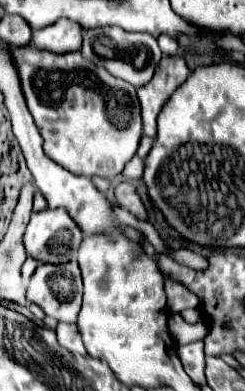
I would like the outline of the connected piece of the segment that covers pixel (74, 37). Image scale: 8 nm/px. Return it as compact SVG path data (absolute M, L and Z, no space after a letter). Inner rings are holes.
M70 19L56 21L46 29L32 33L32 45L36 49L46 49L52 53L78 51L82 45L82 27Z

